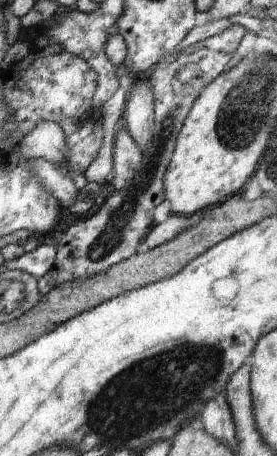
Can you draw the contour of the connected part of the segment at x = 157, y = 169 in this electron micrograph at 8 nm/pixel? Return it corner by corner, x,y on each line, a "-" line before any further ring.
232,19
230,23
230,28
222,33
183,49
170,65
163,67
159,63
147,72
147,80
155,95
156,123
152,141
145,148
144,165
126,191
111,190
104,203
81,217
61,236
54,265
38,278
41,298
61,285
82,283
88,278
105,274
112,266
129,260
140,251
143,240
153,227
153,210
166,198
164,178
185,119
205,87
227,70
233,54
248,32
240,24
235,25

